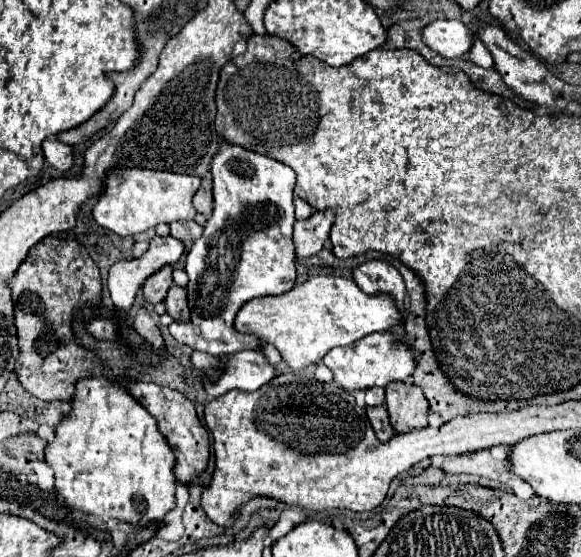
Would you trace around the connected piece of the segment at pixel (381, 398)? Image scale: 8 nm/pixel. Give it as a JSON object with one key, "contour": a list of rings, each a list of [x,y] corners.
{"contour":[[[377,387],[377,389],[367,389],[367,405],[375,407],[375,405],[383,405],[385,403],[385,389]]]}

